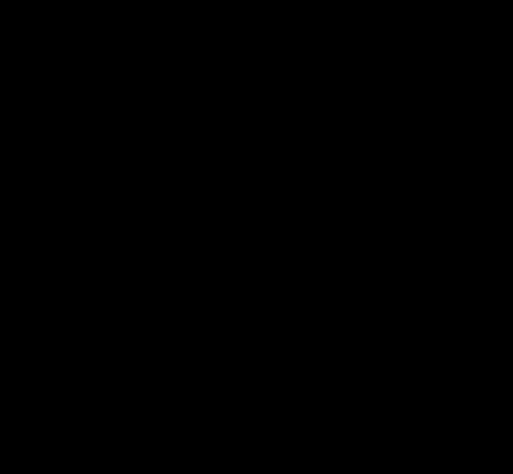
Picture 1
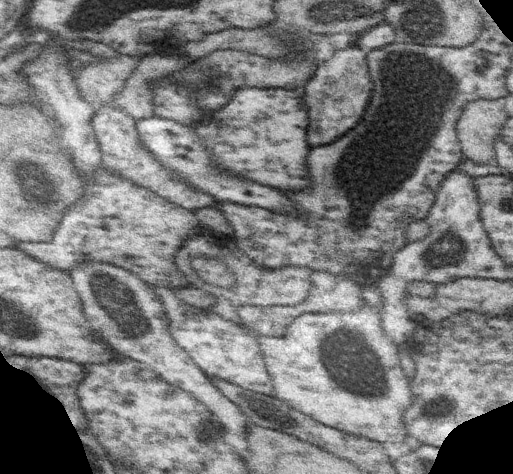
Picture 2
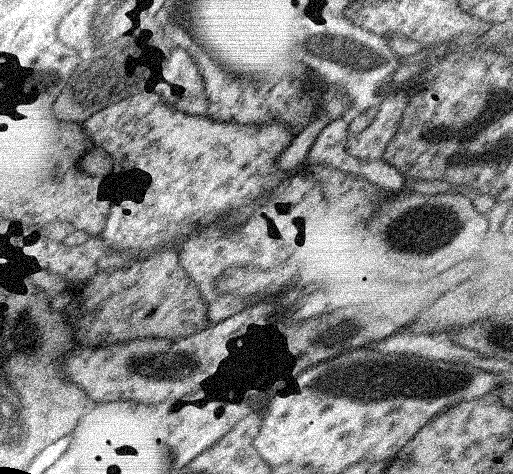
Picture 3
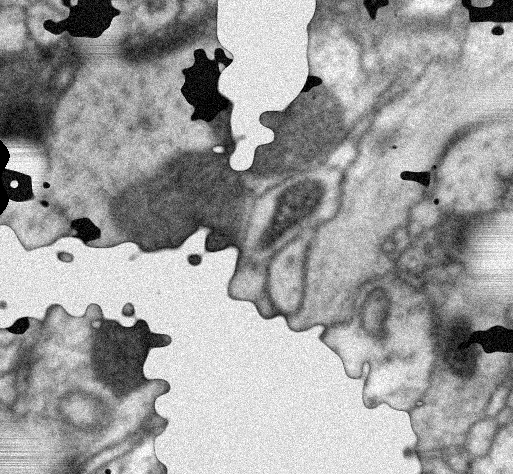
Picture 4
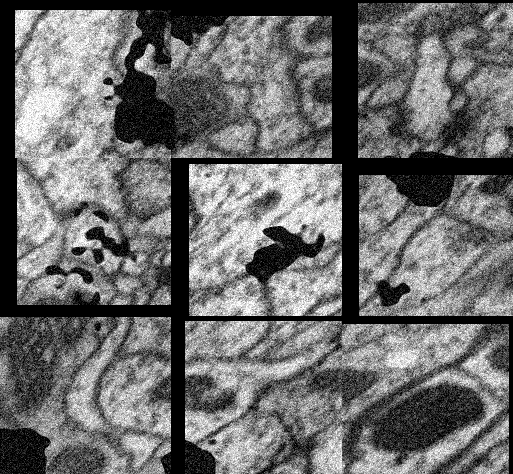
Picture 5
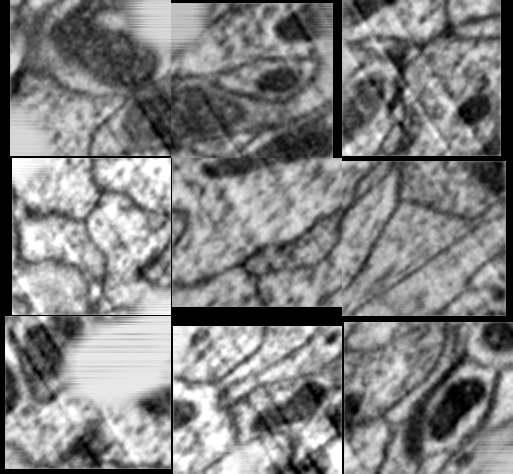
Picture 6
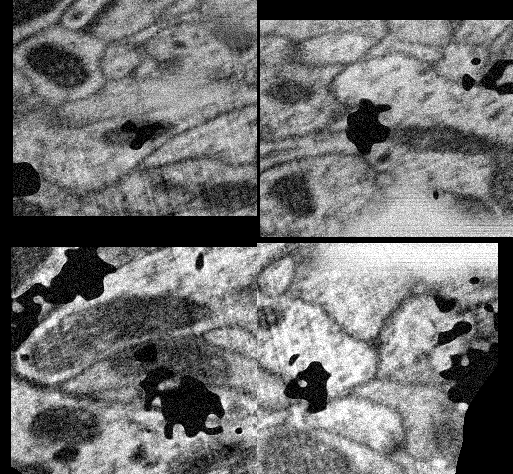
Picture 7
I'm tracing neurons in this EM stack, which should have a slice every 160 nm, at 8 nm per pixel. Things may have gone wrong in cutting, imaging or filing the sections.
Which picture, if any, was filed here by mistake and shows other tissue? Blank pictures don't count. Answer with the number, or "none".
4

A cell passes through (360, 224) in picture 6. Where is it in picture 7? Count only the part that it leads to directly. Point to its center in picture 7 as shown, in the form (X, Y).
(234, 138)

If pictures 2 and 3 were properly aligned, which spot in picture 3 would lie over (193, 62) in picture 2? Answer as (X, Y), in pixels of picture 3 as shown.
(57, 168)

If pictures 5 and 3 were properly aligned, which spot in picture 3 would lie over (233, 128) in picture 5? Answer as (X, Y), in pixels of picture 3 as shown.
(195, 78)

